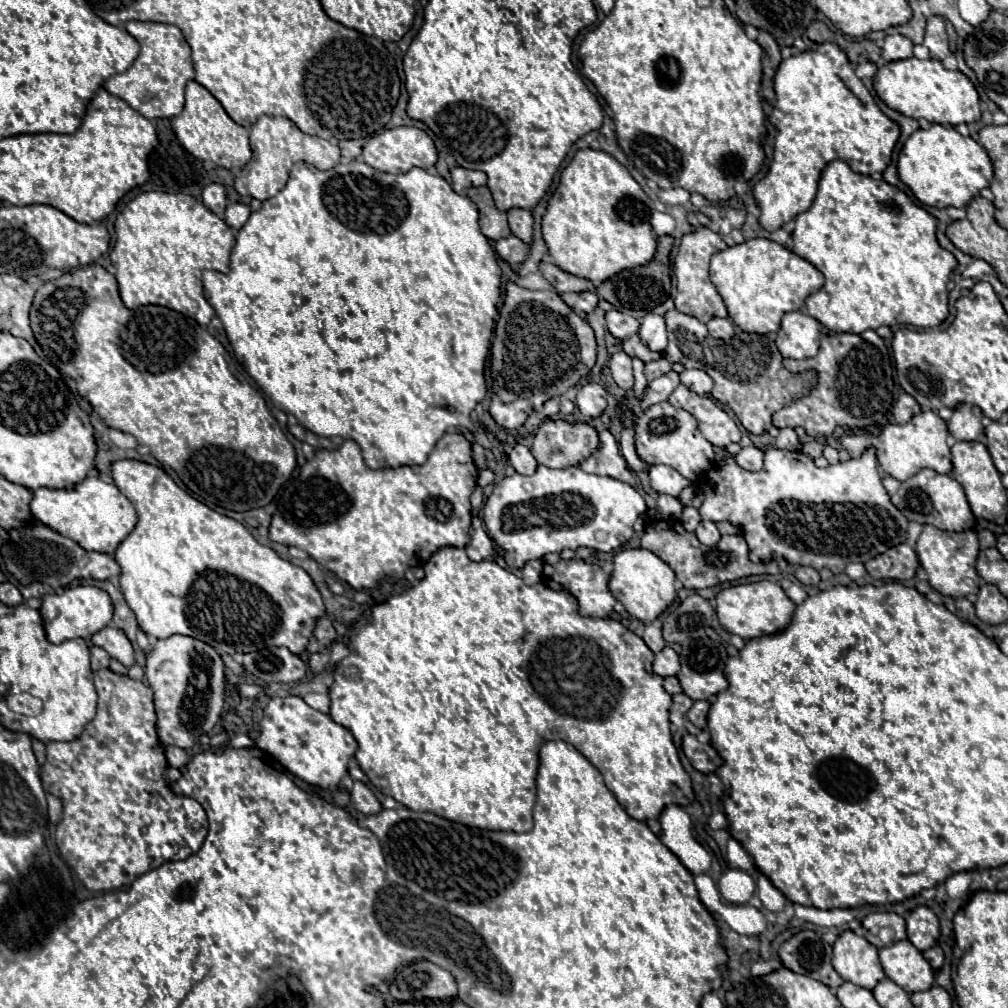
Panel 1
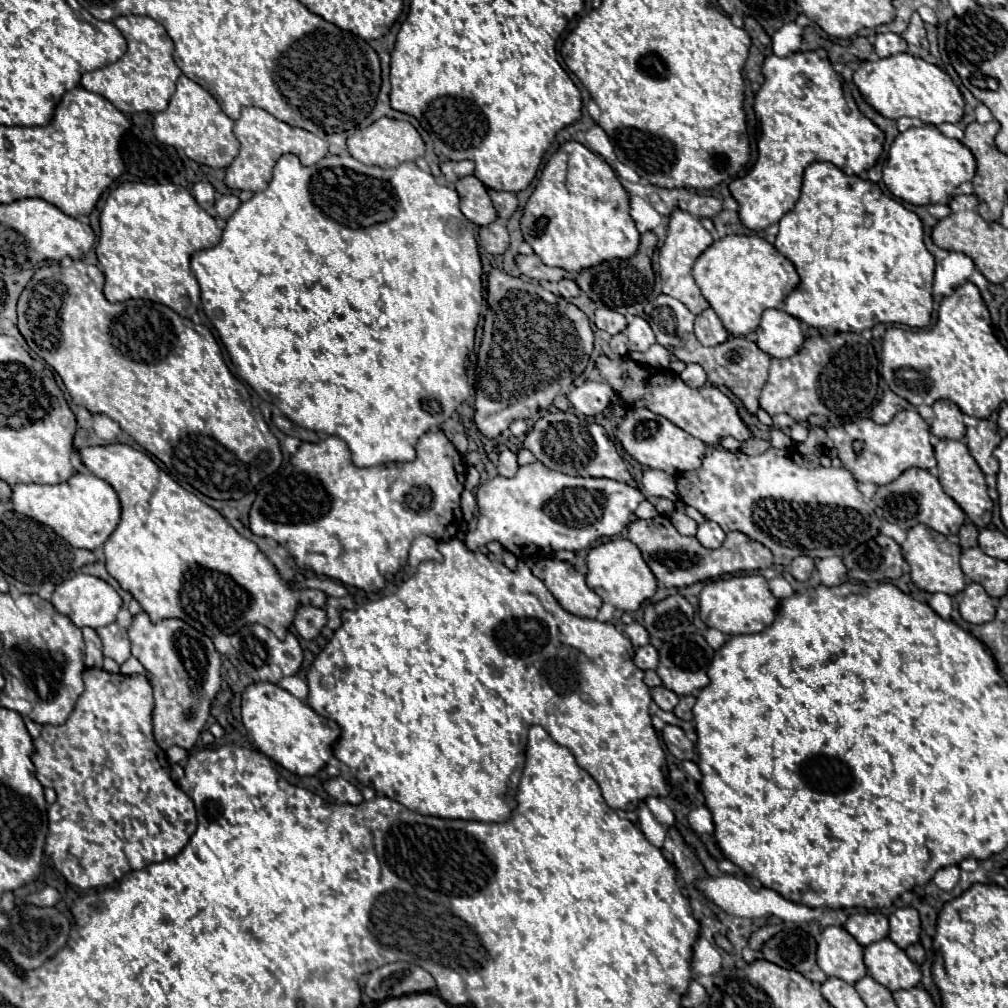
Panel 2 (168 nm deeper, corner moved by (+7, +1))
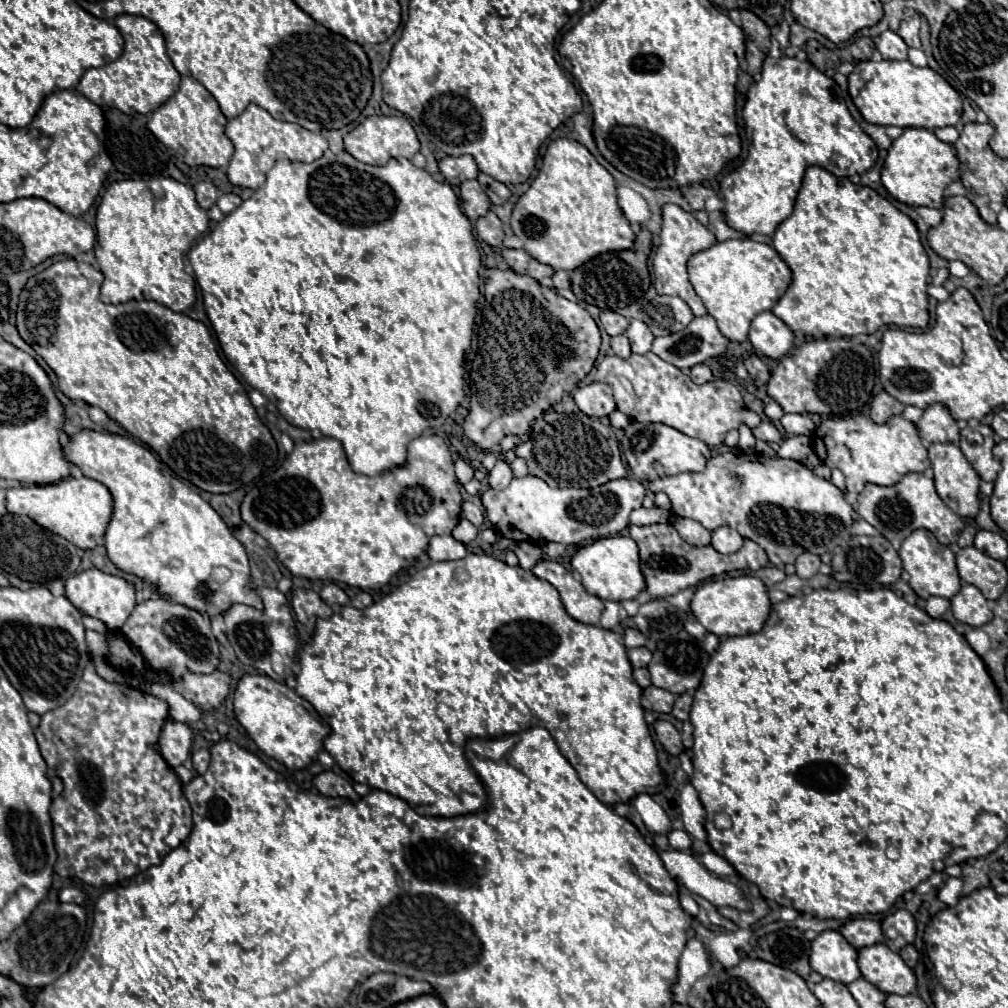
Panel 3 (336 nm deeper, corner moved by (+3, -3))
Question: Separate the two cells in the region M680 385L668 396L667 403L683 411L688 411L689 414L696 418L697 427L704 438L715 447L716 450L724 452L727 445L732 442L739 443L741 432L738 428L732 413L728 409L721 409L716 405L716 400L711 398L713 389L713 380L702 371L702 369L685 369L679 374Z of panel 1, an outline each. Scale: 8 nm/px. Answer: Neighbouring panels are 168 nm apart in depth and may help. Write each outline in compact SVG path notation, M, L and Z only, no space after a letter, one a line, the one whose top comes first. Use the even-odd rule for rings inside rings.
M685 369L679 374L680 381L697 395L711 396L713 380L702 369Z
M680 382L678 388L668 396L667 403L696 418L697 427L704 438L724 452L732 442L739 443L741 432L732 413L728 409L721 409L711 396L697 395Z

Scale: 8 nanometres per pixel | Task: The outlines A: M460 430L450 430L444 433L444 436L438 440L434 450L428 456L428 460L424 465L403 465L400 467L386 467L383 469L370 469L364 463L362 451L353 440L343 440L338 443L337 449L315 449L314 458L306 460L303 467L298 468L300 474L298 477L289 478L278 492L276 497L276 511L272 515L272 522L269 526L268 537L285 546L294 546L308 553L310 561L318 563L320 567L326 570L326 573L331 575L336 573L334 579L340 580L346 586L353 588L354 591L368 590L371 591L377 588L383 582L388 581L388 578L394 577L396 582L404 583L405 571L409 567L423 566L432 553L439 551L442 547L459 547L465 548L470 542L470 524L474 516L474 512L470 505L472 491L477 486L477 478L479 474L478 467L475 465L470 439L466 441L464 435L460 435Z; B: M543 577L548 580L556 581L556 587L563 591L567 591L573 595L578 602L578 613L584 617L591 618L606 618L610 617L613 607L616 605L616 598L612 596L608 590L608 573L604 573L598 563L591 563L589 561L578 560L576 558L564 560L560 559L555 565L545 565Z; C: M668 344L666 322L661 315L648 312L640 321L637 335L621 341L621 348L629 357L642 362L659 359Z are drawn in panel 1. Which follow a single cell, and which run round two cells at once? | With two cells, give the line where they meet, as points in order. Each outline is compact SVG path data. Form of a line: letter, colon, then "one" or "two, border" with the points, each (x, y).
A: one
B: one
C: two, border (637, 334), (639, 339), (650, 350), (656, 351), (661, 355)

